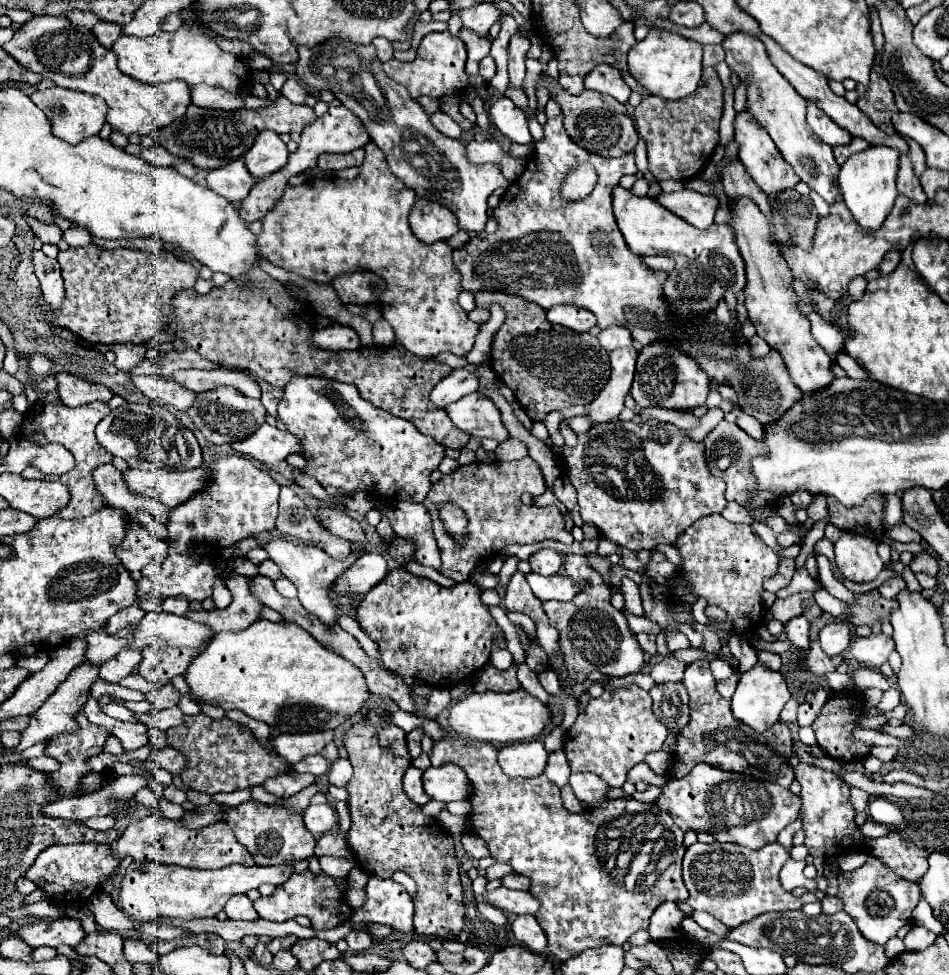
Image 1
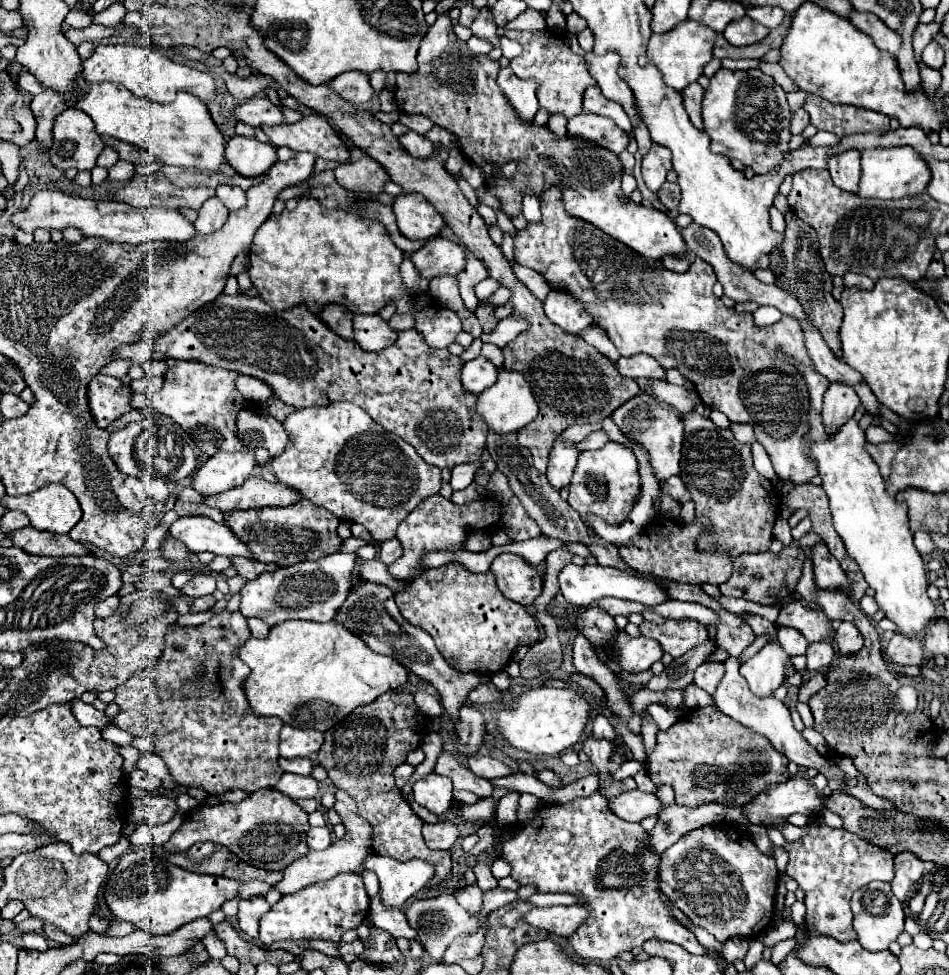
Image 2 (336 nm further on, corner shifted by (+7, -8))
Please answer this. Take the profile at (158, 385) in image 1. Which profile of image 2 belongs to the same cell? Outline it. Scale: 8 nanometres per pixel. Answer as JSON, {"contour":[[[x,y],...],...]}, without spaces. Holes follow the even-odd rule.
{"contour":[[[169,358],[166,362],[169,369],[165,375],[163,388],[151,398],[153,408],[159,414],[173,418],[185,432],[189,432],[197,448],[207,456],[213,456],[217,452],[249,450],[237,438],[235,418],[239,410],[253,408],[253,404],[251,402],[245,404],[245,398],[239,392],[235,392],[237,372],[207,366],[203,362],[191,362],[191,360]],[[181,382],[189,382],[189,388],[187,384],[181,384]]]}

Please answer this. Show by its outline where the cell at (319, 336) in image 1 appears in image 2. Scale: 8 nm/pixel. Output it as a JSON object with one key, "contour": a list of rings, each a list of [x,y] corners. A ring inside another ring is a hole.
{"contour":[[[357,314],[353,326],[355,342],[359,342],[363,350],[381,350],[397,340],[397,330],[391,330],[391,326],[377,314],[371,316]]]}

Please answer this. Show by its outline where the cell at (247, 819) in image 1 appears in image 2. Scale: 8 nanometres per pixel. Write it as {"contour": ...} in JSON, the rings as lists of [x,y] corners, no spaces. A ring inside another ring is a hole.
{"contour":[[[265,788],[253,792],[239,804],[199,804],[185,814],[181,828],[165,844],[167,852],[187,852],[197,842],[213,842],[225,846],[243,862],[263,870],[285,870],[291,862],[305,856],[309,846],[305,836],[309,832],[307,812],[301,810],[289,796]]]}

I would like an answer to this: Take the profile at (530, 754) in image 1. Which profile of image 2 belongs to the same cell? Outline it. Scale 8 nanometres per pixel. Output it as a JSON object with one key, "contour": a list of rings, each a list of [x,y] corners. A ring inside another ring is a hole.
{"contour":[[[471,756],[467,760],[467,766],[469,770],[475,774],[475,776],[481,776],[481,778],[487,778],[487,780],[493,780],[493,778],[501,778],[501,776],[507,776],[511,774],[511,770],[497,758],[491,758],[491,756]]]}

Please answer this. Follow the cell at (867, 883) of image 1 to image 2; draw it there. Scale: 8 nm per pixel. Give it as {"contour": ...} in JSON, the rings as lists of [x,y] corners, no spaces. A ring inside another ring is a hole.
{"contour":[[[871,882],[863,888],[859,888],[851,896],[851,910],[853,910],[853,928],[859,934],[859,944],[867,948],[869,952],[887,950],[891,942],[897,940],[897,936],[903,932],[903,906],[899,900],[895,900],[895,894],[891,892],[891,886],[887,882]]]}

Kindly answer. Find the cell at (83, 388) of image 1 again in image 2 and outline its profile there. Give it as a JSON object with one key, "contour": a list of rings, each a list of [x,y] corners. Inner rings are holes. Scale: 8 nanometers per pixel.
{"contour":[[[105,374],[95,376],[95,380],[91,380],[89,384],[89,404],[91,404],[91,414],[95,422],[101,428],[109,430],[113,420],[133,410],[131,394],[133,390],[125,386],[121,380]]]}

